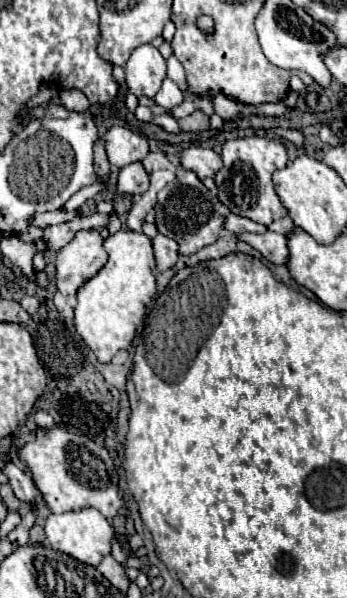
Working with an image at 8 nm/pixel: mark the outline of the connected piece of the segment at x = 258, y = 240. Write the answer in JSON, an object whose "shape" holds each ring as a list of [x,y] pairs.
{"shape":[[[241,233],[237,235],[241,241],[249,243],[253,249],[257,249],[267,261],[283,265],[287,261],[287,237],[279,233]]]}

